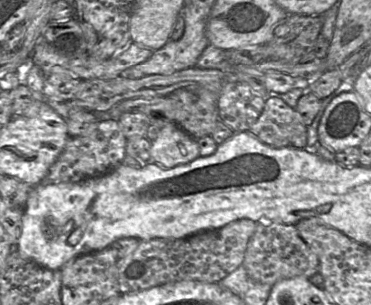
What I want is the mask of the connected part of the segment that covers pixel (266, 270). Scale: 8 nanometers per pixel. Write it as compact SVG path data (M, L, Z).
M274 222L257 223L247 245L243 266L252 280L271 286L283 279L296 276L310 278L319 273L318 257L300 237L296 226Z

